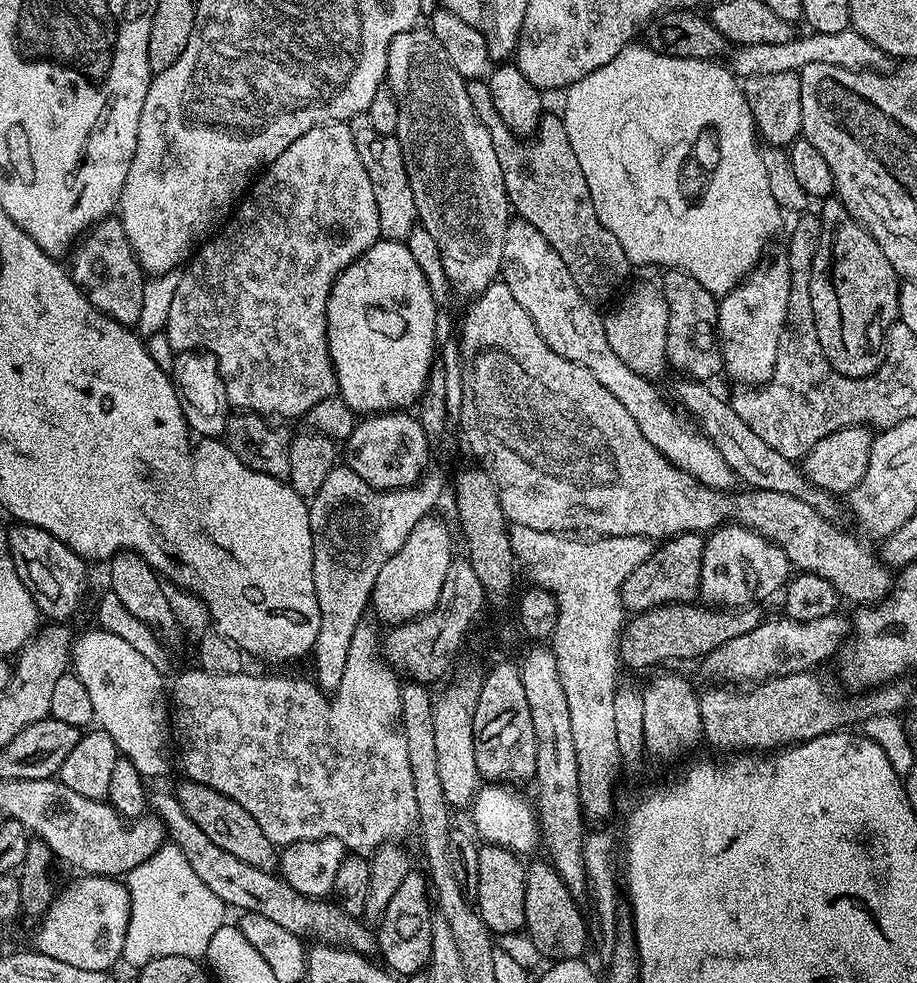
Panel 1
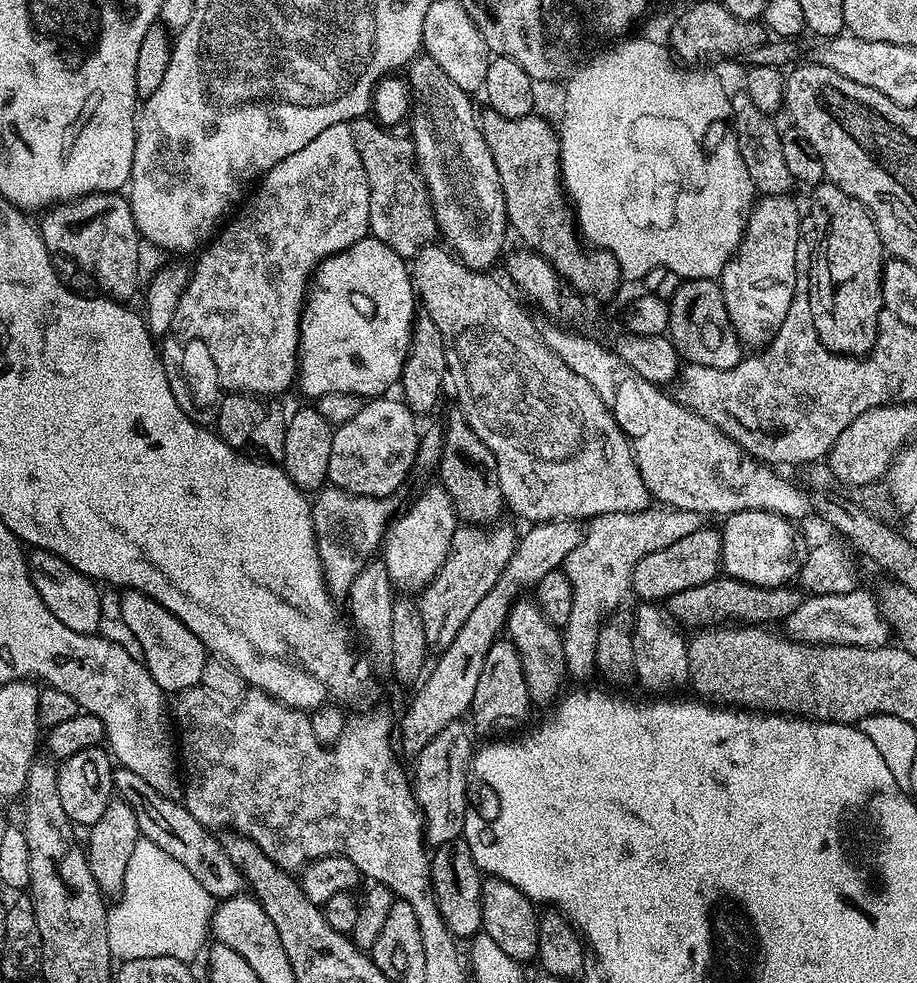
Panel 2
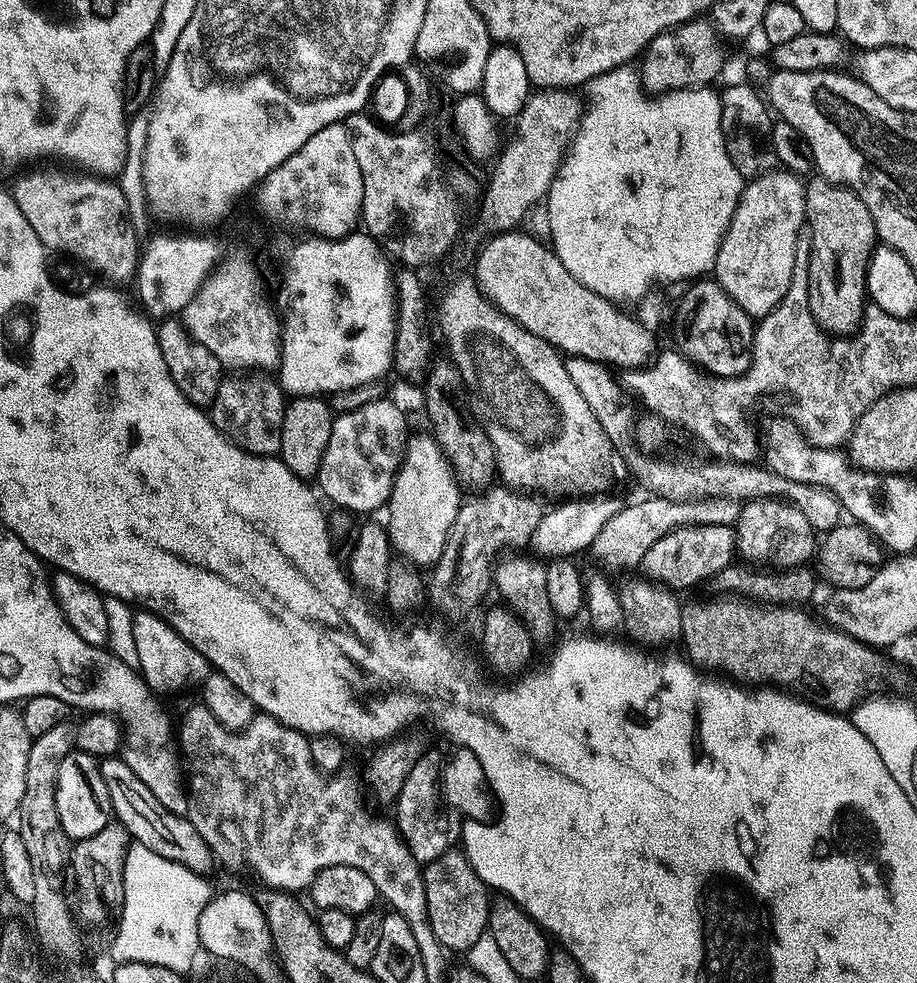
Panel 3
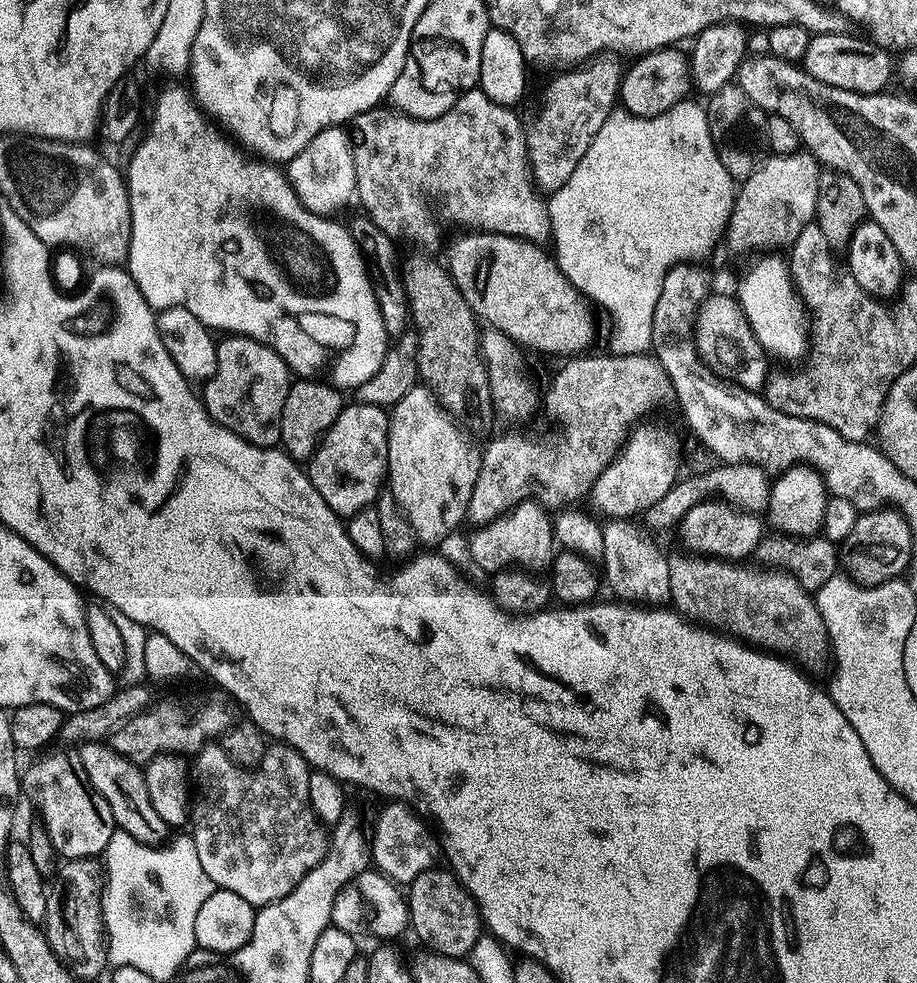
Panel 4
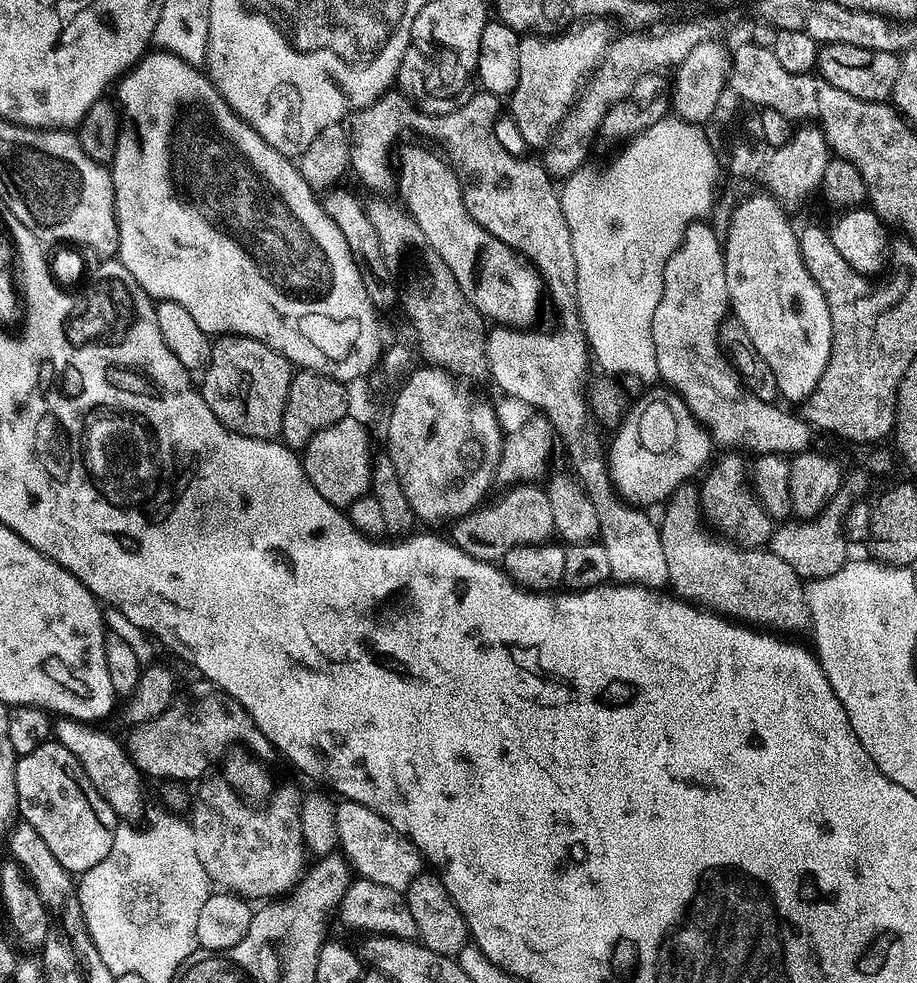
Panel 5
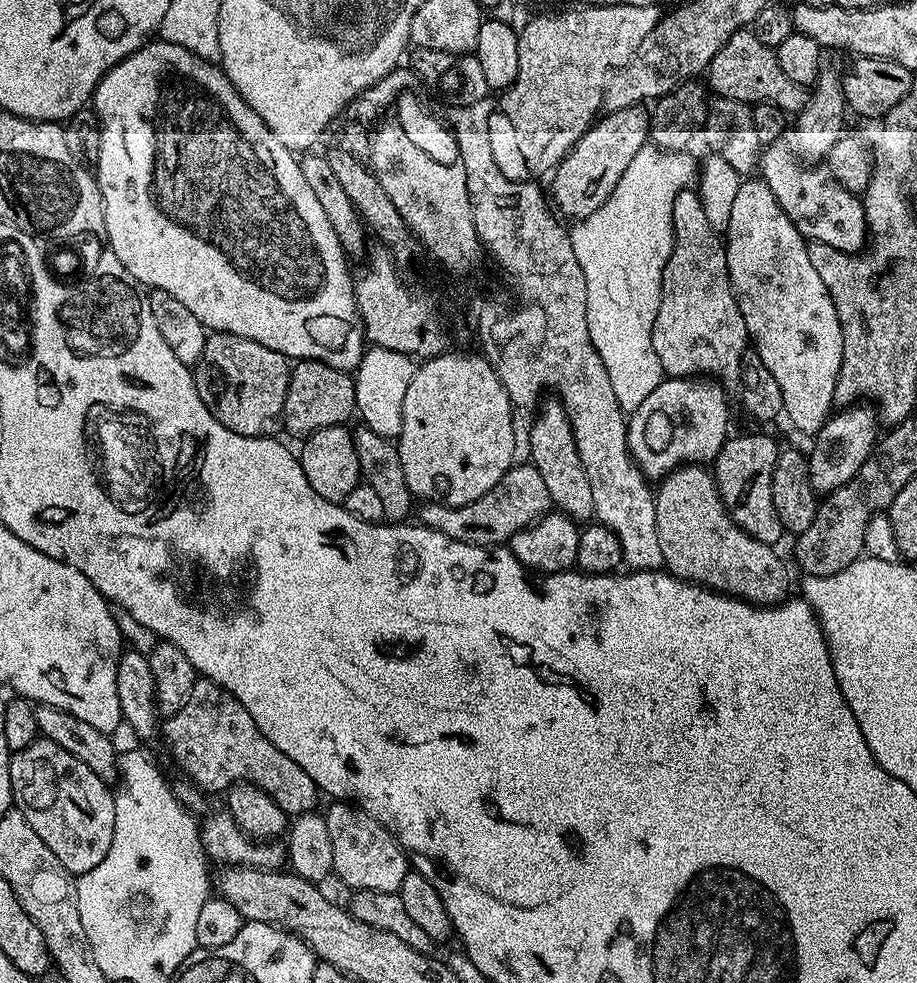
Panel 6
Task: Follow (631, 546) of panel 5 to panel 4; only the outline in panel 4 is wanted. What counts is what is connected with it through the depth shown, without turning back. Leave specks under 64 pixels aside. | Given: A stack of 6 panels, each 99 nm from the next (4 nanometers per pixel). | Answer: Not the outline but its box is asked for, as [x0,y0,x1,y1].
[350,90,670,606]

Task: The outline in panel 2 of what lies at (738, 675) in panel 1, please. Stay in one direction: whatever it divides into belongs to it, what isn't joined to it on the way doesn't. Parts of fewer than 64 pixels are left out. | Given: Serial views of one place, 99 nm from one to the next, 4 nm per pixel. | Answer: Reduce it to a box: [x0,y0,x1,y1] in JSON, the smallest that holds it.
[786,590,890,648]

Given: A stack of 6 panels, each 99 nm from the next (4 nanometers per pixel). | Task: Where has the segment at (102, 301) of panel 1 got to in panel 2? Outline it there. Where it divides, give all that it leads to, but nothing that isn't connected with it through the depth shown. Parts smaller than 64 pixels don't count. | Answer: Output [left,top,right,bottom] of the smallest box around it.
[38,192,142,302]

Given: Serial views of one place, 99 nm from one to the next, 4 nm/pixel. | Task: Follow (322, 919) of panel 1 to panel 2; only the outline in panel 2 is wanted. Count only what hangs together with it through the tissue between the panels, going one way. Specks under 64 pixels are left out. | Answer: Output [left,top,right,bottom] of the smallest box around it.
[112,767,245,901]

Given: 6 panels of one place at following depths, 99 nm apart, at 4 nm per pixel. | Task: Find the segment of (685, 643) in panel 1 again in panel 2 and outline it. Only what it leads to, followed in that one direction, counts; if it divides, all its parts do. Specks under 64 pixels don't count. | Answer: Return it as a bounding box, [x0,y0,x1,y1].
[666,574,805,630]

